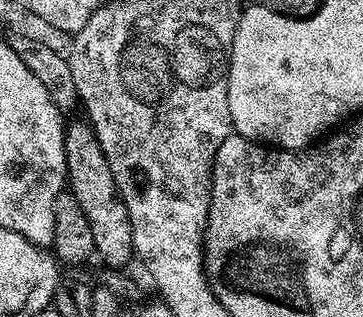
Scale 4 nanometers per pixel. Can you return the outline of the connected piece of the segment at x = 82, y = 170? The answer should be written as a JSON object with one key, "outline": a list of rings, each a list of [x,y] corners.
{"outline":[[[79,119],[65,126],[66,138],[64,139],[64,151],[66,152],[66,179],[68,182],[68,191],[80,203],[84,215],[88,215],[88,224],[92,226],[92,243],[97,260],[102,260],[103,266],[115,269],[125,270],[130,257],[135,256],[134,240],[132,239],[132,223],[128,215],[128,207],[124,207],[122,197],[118,194],[116,179],[112,179],[112,167],[108,167],[108,159],[96,139],[94,129],[89,121]]]}

